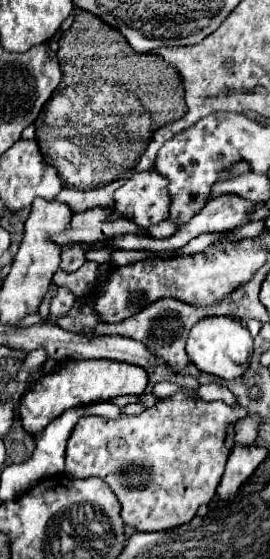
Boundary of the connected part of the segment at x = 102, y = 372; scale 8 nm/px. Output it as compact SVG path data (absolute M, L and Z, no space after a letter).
M86 359L86 361L68 361L60 365L56 371L42 375L22 397L18 405L18 415L26 433L36 435L50 421L62 415L66 409L92 405L100 401L110 401L118 395L142 395L148 385L148 375L142 367L108 361L108 359Z

